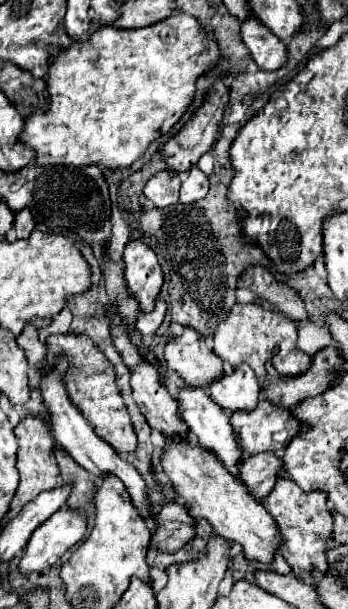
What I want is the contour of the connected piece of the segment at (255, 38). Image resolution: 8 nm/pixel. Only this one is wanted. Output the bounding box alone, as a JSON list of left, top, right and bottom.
[241,19,289,71]

